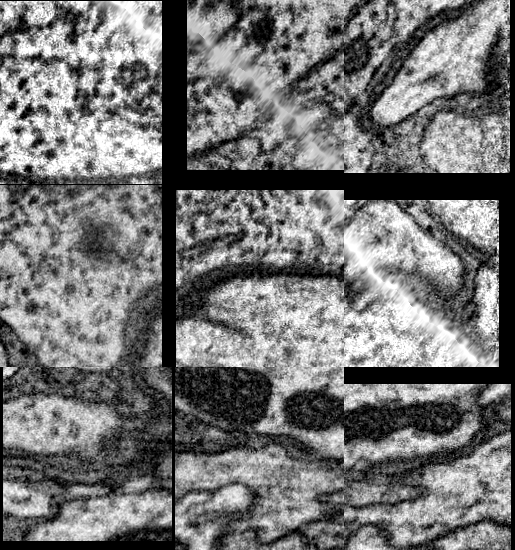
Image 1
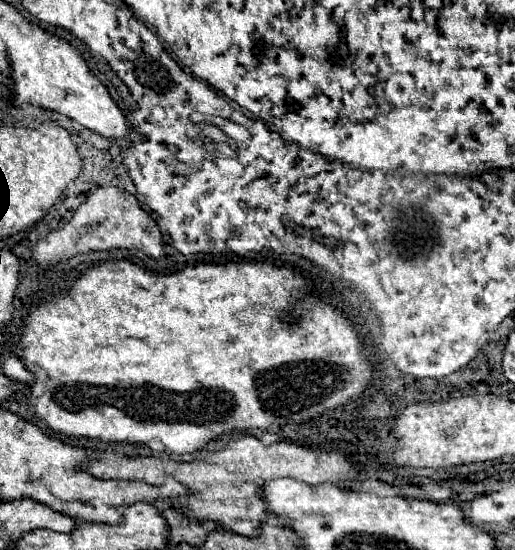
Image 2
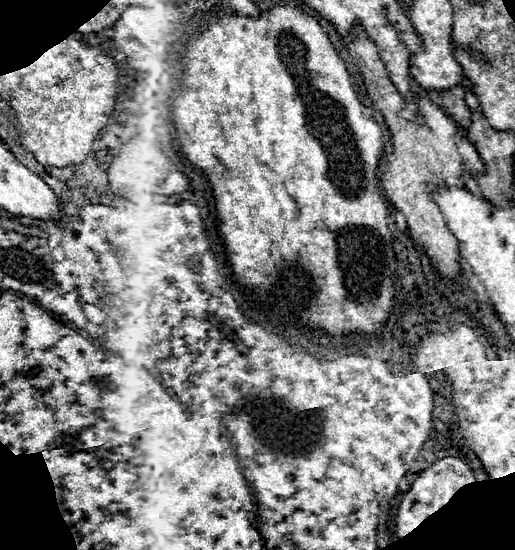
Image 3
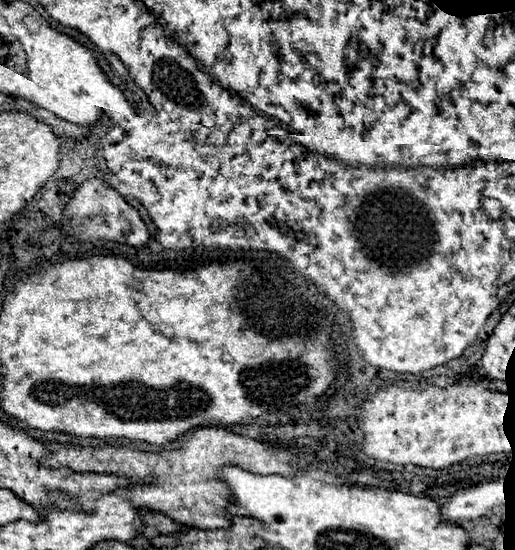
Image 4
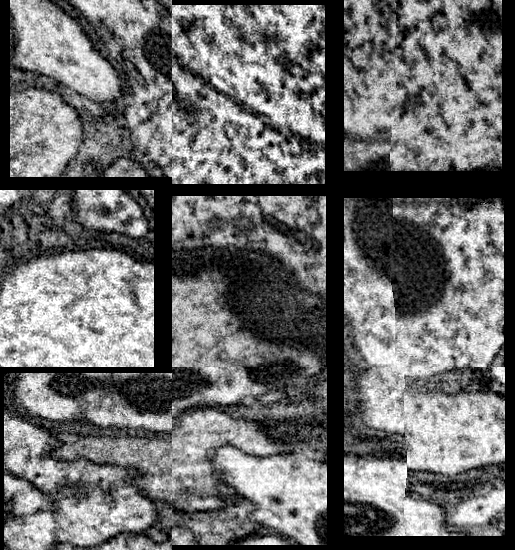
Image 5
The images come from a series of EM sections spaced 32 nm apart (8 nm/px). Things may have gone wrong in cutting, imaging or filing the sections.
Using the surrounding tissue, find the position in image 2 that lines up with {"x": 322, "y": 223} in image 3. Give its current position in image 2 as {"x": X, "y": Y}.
{"x": 243, "y": 364}

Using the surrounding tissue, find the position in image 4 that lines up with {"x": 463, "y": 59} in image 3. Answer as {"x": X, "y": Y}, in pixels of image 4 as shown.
{"x": 123, "y": 549}

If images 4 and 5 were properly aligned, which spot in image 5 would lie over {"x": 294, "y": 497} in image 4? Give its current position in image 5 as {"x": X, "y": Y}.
{"x": 294, "y": 478}

